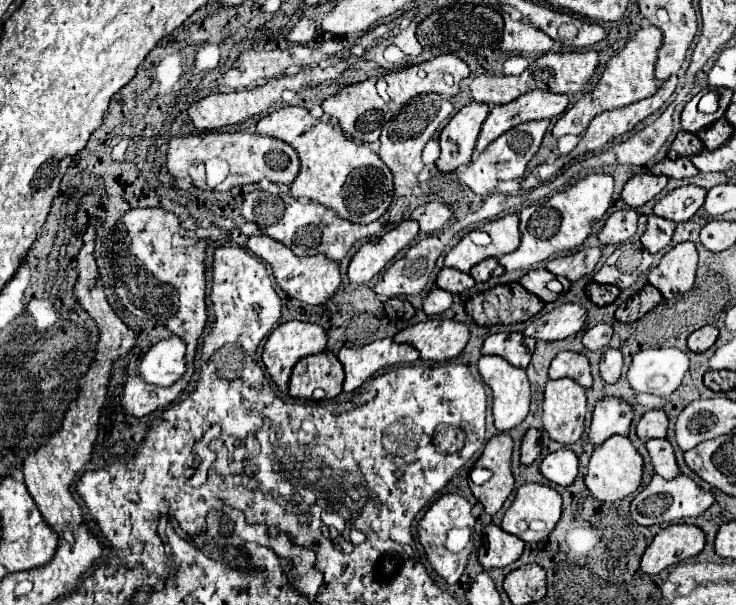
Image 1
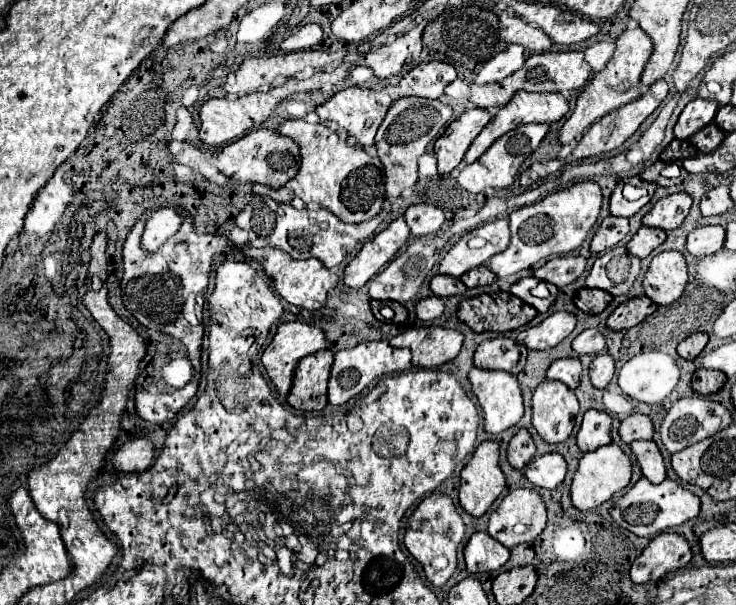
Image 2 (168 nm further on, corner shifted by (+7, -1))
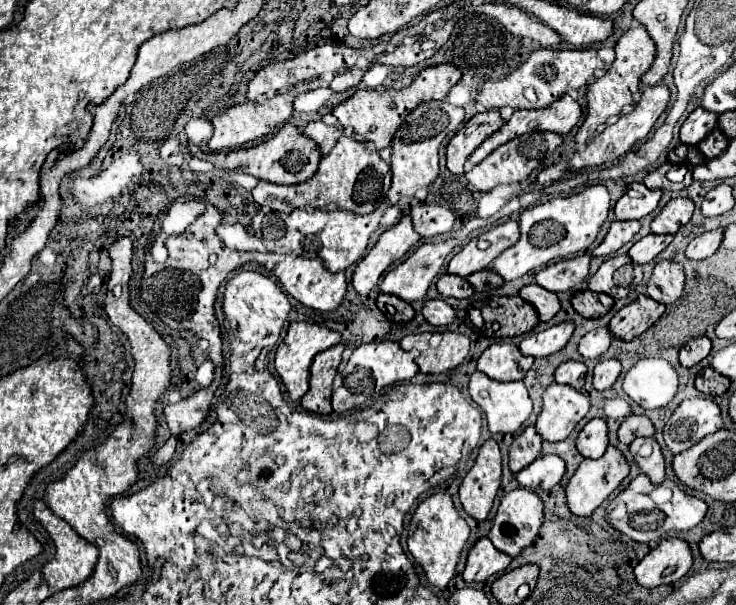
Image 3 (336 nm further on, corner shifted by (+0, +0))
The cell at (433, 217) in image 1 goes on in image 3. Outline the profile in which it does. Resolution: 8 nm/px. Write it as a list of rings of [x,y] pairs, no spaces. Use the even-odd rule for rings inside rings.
[[[420,204],[412,208],[412,220],[414,220],[414,230],[422,238],[430,238],[436,234],[444,234],[452,230],[454,224],[454,214],[448,208],[442,208],[438,204]]]

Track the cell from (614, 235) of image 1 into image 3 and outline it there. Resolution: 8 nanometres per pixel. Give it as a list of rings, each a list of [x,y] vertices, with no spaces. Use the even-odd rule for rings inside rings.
[[[614,220],[610,224],[610,230],[604,236],[604,240],[592,250],[592,256],[610,256],[610,254],[618,252],[626,242],[632,240],[632,236],[638,230],[640,230],[640,222],[638,220],[628,220],[628,222]]]

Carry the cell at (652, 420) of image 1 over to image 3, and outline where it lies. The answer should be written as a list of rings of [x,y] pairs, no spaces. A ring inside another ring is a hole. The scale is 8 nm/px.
[[[632,414],[622,422],[622,426],[618,430],[618,440],[622,444],[630,444],[638,436],[654,436],[654,434],[656,434],[656,430],[654,430],[648,416],[634,416]]]

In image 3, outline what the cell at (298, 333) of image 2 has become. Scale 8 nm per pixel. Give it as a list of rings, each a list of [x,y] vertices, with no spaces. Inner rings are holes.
[[[290,322],[286,338],[280,342],[280,346],[276,350],[276,372],[282,378],[282,382],[288,390],[288,396],[292,400],[300,400],[302,394],[308,390],[308,374],[310,374],[308,370],[310,370],[314,356],[322,350],[336,346],[340,340],[342,338],[340,338],[338,332],[328,330],[324,326],[316,326],[316,324],[310,324],[310,322]]]

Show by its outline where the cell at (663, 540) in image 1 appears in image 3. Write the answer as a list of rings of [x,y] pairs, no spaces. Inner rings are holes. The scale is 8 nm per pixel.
[[[666,538],[650,550],[634,568],[636,582],[644,588],[656,588],[680,580],[692,568],[692,552],[688,542]]]

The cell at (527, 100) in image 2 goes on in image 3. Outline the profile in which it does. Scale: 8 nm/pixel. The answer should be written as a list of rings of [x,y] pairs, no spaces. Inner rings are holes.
[[[562,94],[562,98],[558,98],[556,102],[552,102],[546,108],[516,110],[512,114],[512,118],[508,122],[504,122],[504,126],[500,130],[496,130],[480,148],[476,148],[468,160],[472,164],[480,164],[498,146],[506,144],[508,140],[512,140],[516,136],[532,132],[532,130],[540,130],[540,132],[548,130],[548,132],[556,132],[556,134],[566,134],[576,126],[580,116],[582,116],[582,112],[580,112],[578,102],[568,94]]]

